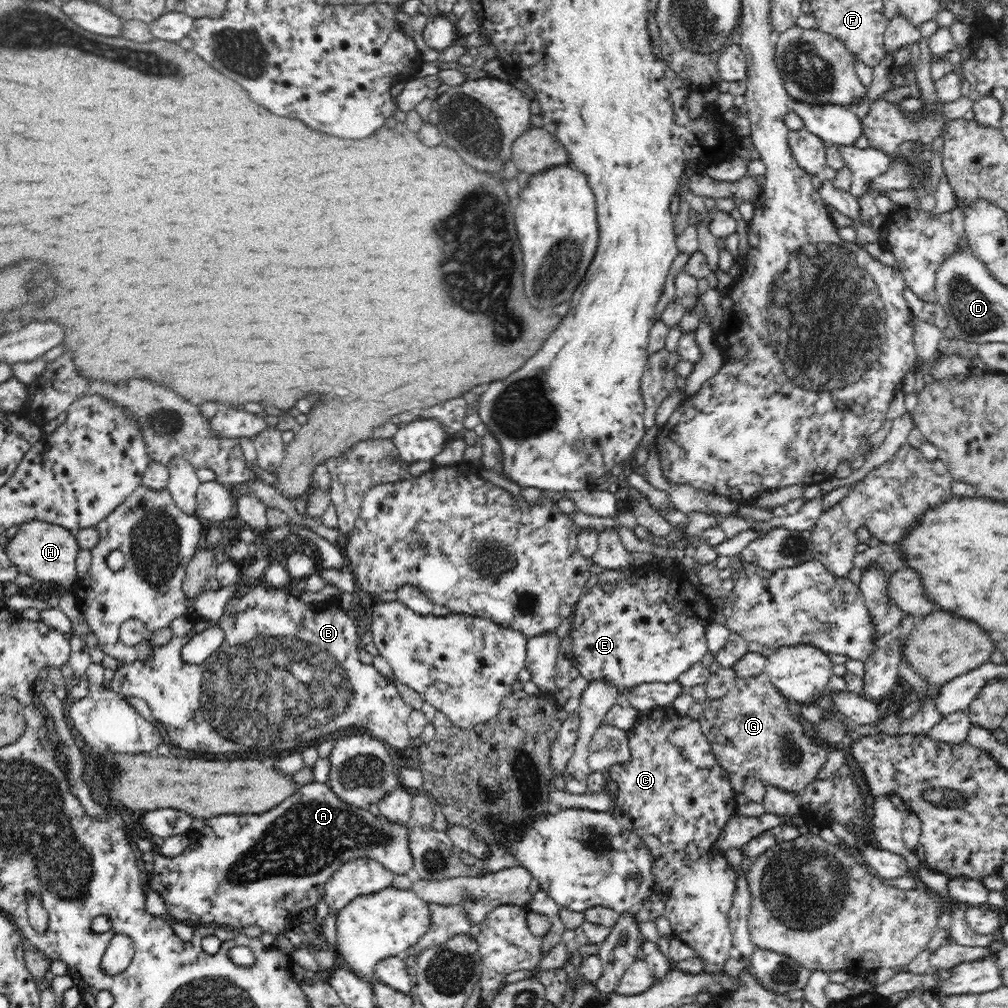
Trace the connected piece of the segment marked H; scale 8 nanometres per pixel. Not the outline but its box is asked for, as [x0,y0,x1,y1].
[5,521,80,589]

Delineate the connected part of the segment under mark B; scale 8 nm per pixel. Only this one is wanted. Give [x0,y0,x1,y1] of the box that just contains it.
[111,582,413,756]

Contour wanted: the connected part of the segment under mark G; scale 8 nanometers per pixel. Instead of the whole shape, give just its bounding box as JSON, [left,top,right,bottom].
[698,672,831,793]

